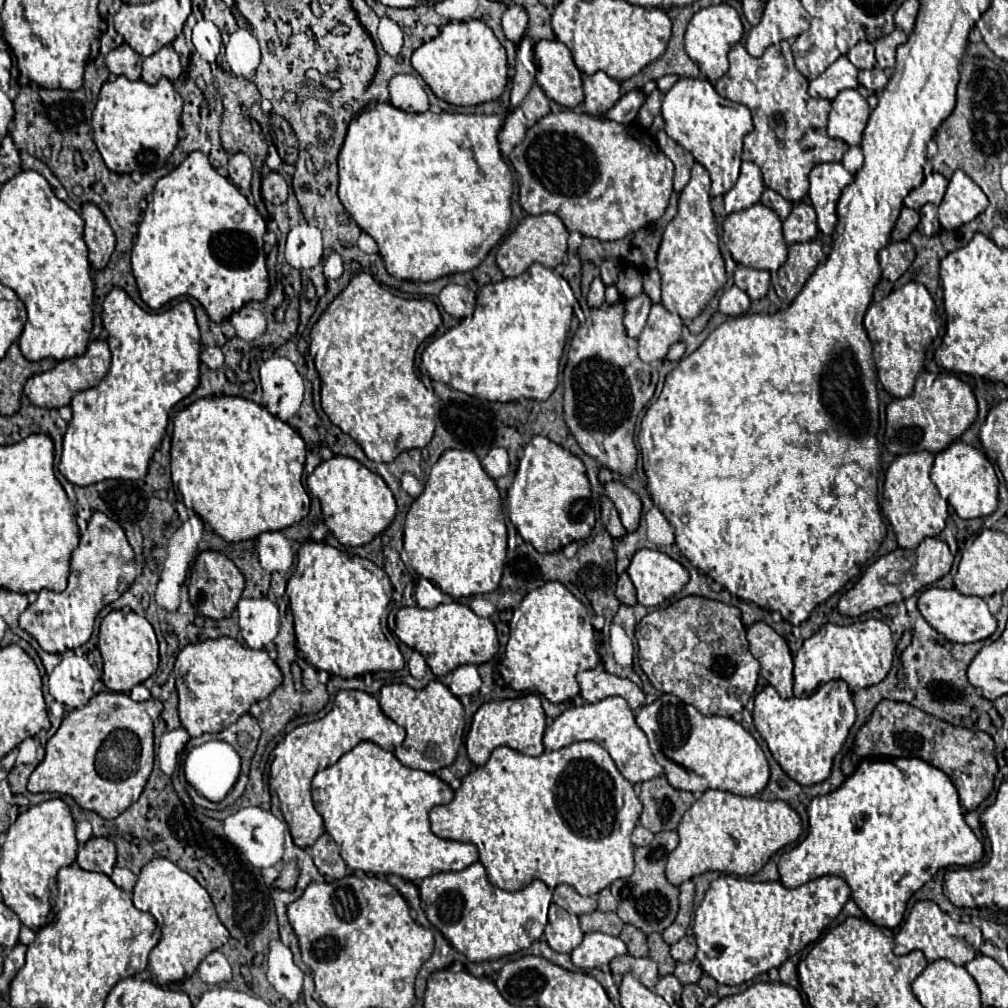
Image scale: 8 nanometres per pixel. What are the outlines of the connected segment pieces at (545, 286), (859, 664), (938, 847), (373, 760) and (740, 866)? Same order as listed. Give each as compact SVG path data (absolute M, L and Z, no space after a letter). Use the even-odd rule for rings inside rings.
M532 264L516 278L504 278L496 284L486 284L476 296L476 308L470 322L460 322L446 334L436 338L422 352L422 368L436 382L450 384L452 388L474 398L490 402L514 402L518 398L546 400L558 386L560 358L573 316L585 321L584 312L568 282L554 270L542 264Z
M870 618L850 626L826 624L808 638L794 656L794 696L812 694L818 686L830 680L844 680L850 688L868 688L886 678L892 668L894 640L886 622Z
M920 758L862 760L838 790L810 802L808 817L808 836L780 856L780 882L786 888L798 888L814 878L836 874L848 882L852 898L866 918L880 928L896 928L904 918L908 898L942 866L972 866L980 862L984 854L982 842L964 822L964 808L960 806L952 780Z
M360 742L350 752L346 752L336 764L320 770L312 780L312 798L318 814L324 818L326 832L340 846L342 858L352 870L372 874L398 874L406 880L420 882L426 876L438 872L464 870L466 866L478 860L478 848L474 844L442 840L430 830L428 812L436 804L448 804L454 798L452 788L436 774L400 764L400 760L392 752L382 750L374 742Z
M706 790L680 820L680 844L668 856L666 878L670 884L680 886L698 874L714 870L734 876L752 876L774 852L798 840L800 832L800 816L784 800L744 798L724 790Z

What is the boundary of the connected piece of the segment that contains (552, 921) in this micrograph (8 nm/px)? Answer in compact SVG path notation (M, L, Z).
M550 904L544 936L552 950L566 952L566 954L570 954L584 938L582 930L578 926L578 916L566 912L564 908L560 908L556 904Z

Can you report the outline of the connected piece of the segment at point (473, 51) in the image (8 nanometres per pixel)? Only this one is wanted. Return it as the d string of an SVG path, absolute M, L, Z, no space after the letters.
M448 22L438 38L424 42L412 54L412 66L430 86L430 90L444 102L456 106L474 106L496 100L508 84L506 50L484 22Z

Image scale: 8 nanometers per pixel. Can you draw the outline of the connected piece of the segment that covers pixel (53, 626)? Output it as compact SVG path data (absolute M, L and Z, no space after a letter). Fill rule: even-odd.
M94 512L86 532L80 536L80 546L72 552L68 588L60 594L40 590L38 600L30 604L20 616L20 628L36 638L40 648L46 652L62 654L66 650L78 648L92 636L96 614L110 602L118 600L130 588L136 576L138 562L124 530L106 514Z

